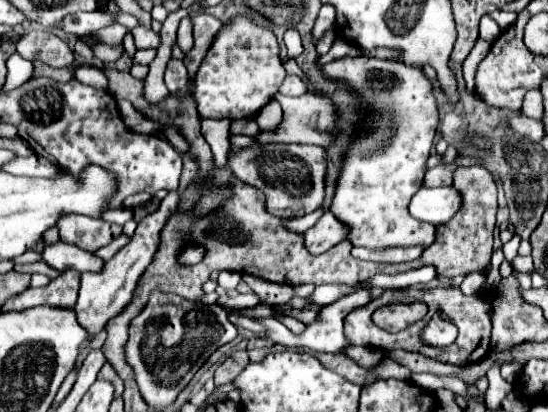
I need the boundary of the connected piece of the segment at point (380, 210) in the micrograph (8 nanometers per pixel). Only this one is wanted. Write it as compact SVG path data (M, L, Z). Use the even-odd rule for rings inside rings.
M343 57L323 65L323 69L329 77L349 83L363 101L379 111L373 123L367 125L375 131L363 135L367 139L357 139L345 155L331 213L351 227L349 241L357 247L427 247L435 239L435 225L413 219L407 205L421 189L425 161L433 147L439 121L429 79L415 67L377 57Z

